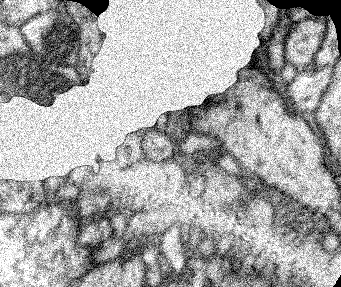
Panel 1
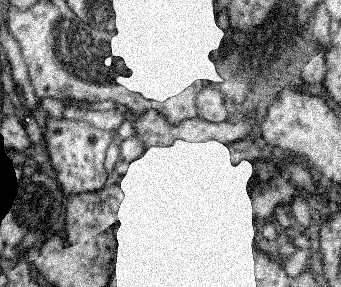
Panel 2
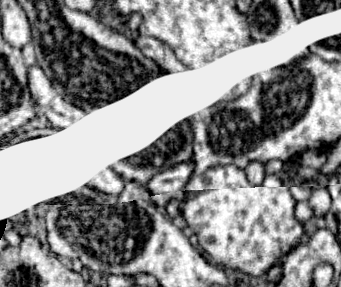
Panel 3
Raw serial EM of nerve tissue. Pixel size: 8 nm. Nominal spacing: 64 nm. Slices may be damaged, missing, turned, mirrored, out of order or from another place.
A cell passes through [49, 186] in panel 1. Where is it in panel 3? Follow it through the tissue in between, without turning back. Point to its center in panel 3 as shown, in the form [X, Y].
[321, 201]

